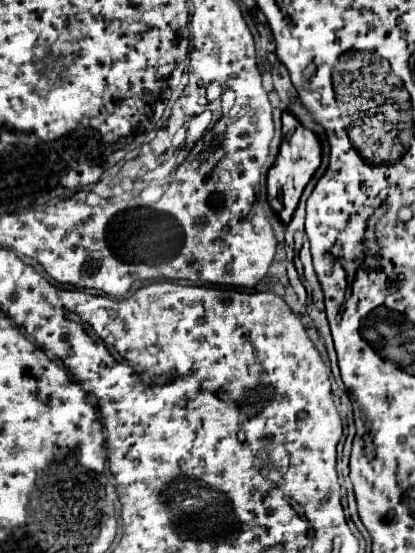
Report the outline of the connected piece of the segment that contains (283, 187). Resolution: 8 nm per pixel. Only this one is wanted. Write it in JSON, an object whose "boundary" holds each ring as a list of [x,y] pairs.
{"boundary":[[[283,111],[281,119],[283,119],[283,139],[279,145],[279,155],[267,175],[267,187],[269,187],[267,191],[269,191],[269,205],[273,207],[273,211],[279,215],[283,223],[289,223],[305,185],[313,177],[315,169],[321,165],[321,143],[319,137],[311,129],[303,127],[299,119],[295,119],[289,111]]]}

